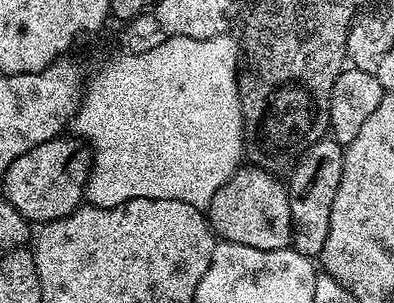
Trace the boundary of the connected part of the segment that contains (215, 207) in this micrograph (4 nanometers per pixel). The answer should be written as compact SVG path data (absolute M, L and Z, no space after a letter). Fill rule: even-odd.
M241 166L217 190L213 196L213 202L208 204L205 209L205 215L211 222L211 229L214 230L216 237L220 241L228 240L237 242L241 246L253 246L253 250L281 250L291 247L291 203L287 193L287 184L279 181L276 173L267 171L266 168L258 166Z

